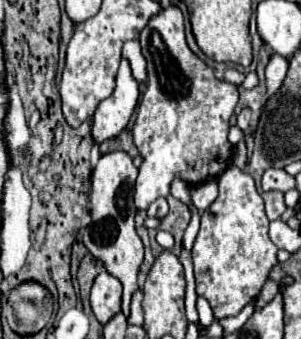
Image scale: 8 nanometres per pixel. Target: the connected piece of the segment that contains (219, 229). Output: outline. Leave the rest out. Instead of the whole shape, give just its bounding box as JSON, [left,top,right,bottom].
[192,166,278,320]

